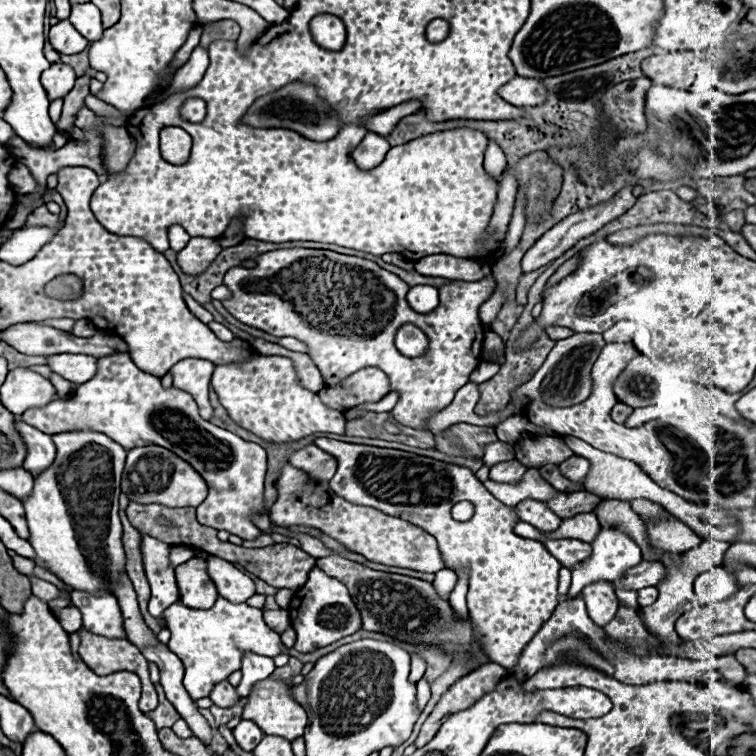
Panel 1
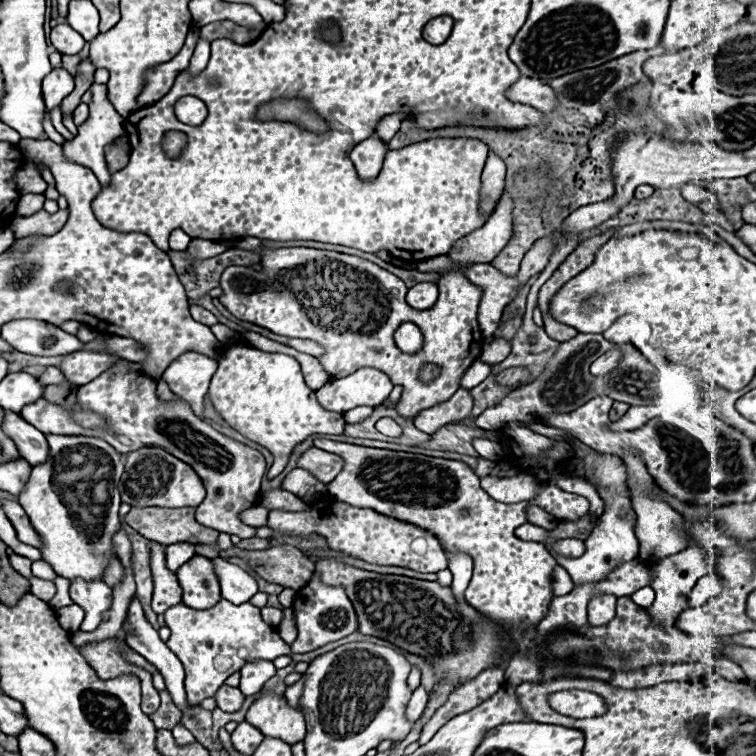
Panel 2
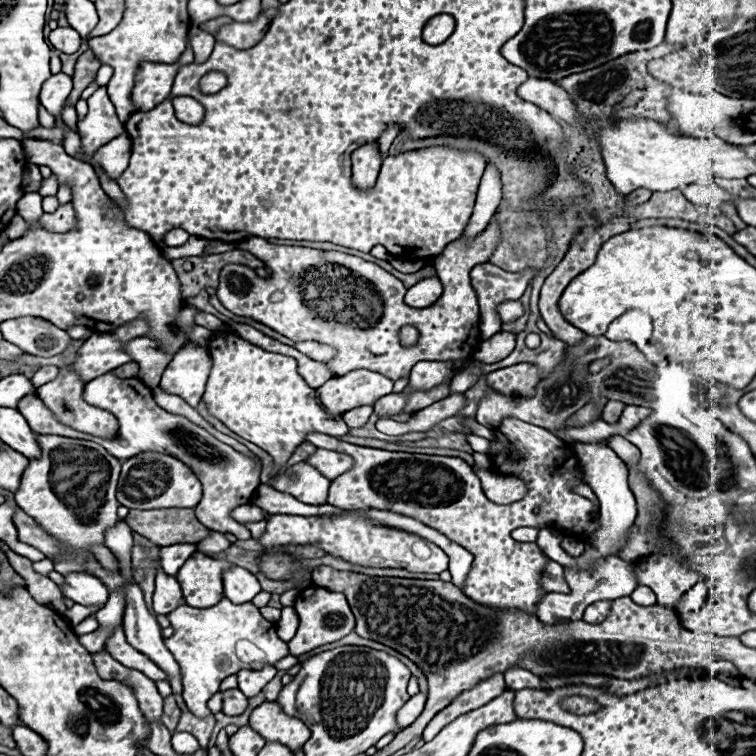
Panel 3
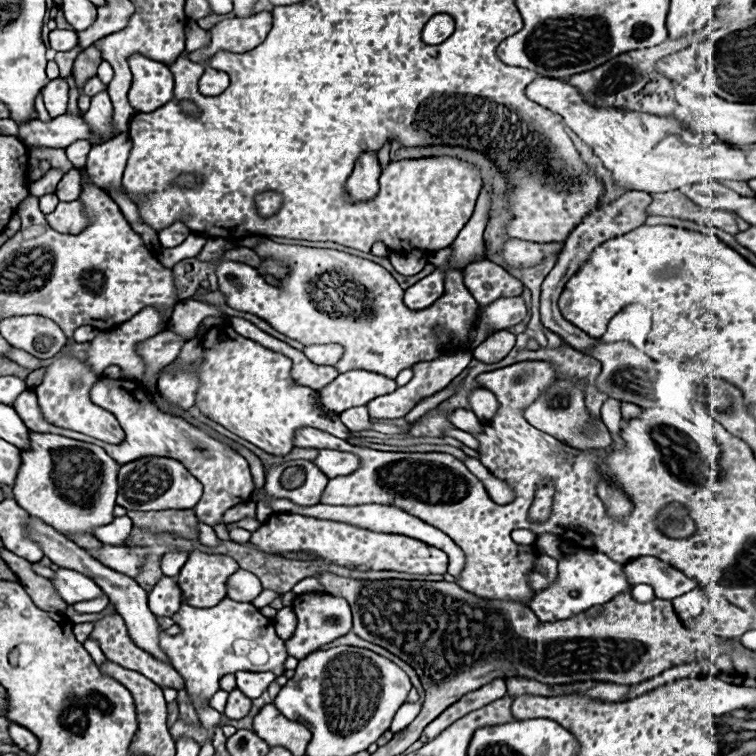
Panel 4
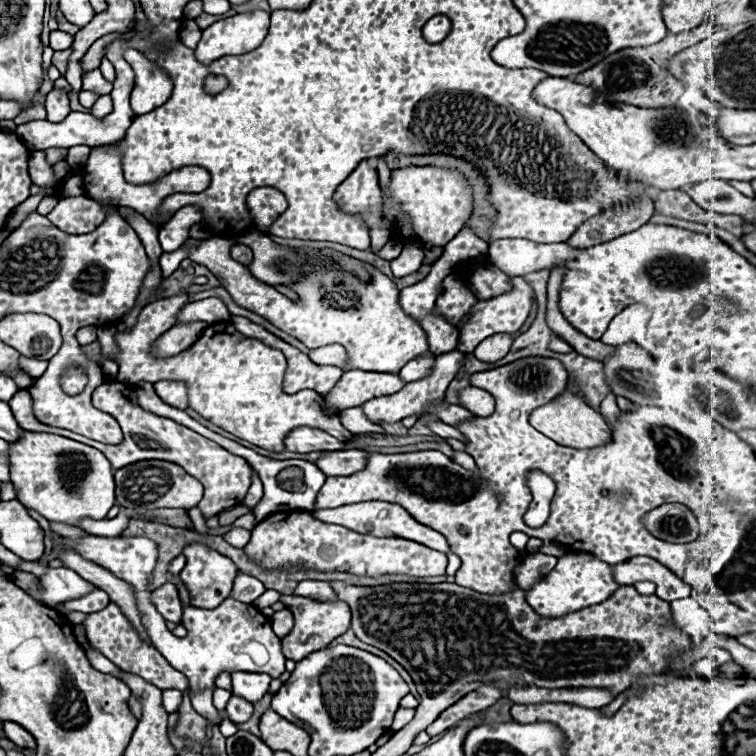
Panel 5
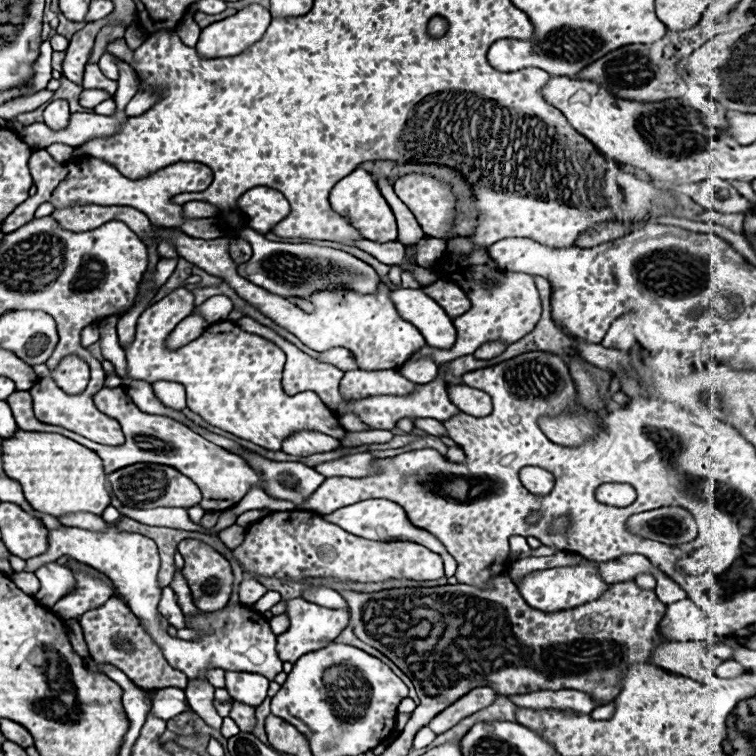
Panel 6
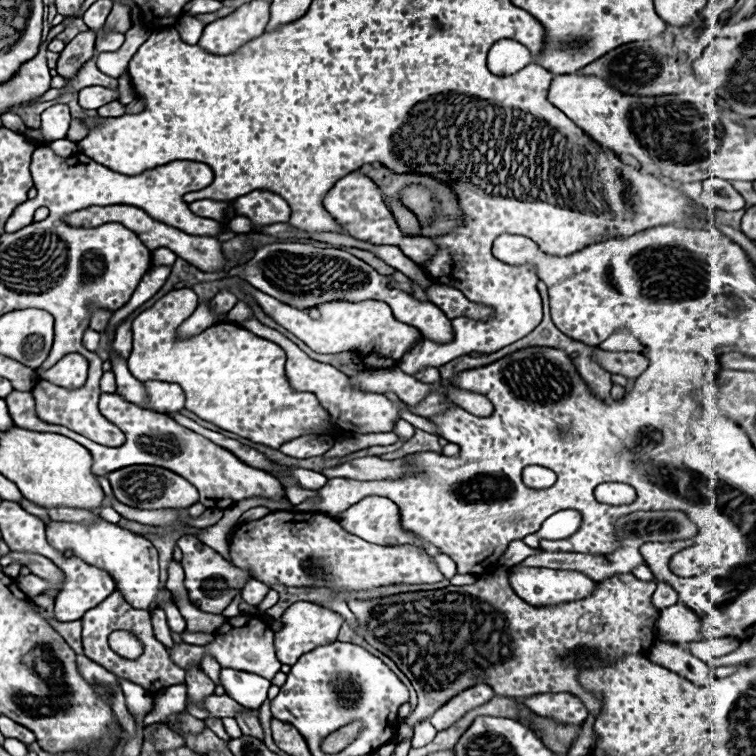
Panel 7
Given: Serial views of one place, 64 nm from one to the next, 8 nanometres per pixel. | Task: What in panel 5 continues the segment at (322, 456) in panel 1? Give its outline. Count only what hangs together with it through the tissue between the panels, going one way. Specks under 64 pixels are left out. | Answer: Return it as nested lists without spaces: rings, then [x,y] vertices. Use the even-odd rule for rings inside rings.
[[[334,450],[326,452],[324,458],[316,462],[316,466],[326,474],[356,474],[366,468],[368,454],[364,450]]]

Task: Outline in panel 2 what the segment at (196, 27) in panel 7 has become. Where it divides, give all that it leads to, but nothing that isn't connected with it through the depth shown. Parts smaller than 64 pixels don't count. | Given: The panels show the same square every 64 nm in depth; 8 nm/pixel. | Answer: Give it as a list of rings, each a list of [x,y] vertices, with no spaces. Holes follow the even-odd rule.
[[[198,38],[196,50],[194,50],[194,56],[192,56],[192,60],[190,60],[188,72],[192,72],[192,74],[202,72],[202,70],[206,68],[206,64],[208,64],[208,58],[210,58],[210,40]]]

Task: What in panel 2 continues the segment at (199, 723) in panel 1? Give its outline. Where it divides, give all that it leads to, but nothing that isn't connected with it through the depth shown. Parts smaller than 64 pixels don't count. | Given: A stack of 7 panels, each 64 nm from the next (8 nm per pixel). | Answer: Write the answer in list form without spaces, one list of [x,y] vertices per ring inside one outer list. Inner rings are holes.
[[[134,596],[132,602],[130,602],[124,640],[132,650],[142,654],[150,664],[154,664],[160,670],[172,700],[176,702],[176,706],[182,712],[188,712],[190,706],[186,702],[186,692],[184,692],[184,668],[182,668],[182,662],[160,640],[158,630],[152,628],[152,624],[146,620],[138,596]]]

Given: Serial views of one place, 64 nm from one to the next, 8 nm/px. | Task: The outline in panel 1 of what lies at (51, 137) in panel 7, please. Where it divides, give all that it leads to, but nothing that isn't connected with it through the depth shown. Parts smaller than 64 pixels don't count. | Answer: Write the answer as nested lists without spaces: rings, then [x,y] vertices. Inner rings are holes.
[[[56,62],[56,64],[52,64],[52,68],[42,72],[42,86],[44,86],[50,102],[64,98],[74,88],[74,80],[76,80],[74,70],[62,62]]]

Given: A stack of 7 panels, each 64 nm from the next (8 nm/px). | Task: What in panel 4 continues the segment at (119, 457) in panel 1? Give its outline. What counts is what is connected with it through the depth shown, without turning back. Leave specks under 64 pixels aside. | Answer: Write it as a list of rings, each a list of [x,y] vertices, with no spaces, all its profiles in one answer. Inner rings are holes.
[[[30,432],[30,450],[20,452],[20,466],[14,482],[14,498],[16,502],[28,510],[30,516],[38,516],[58,532],[88,532],[96,526],[104,526],[112,522],[112,510],[116,506],[116,474],[118,474],[118,464],[98,446],[72,440],[66,436],[58,434],[38,434]]]

